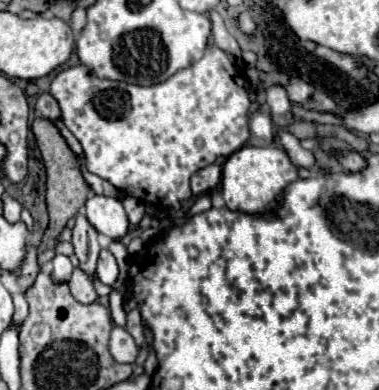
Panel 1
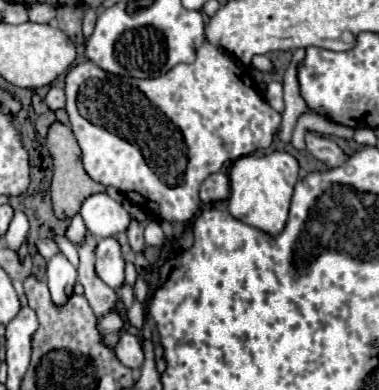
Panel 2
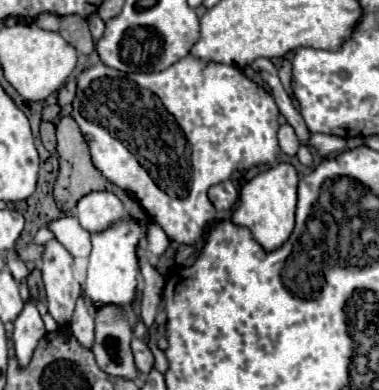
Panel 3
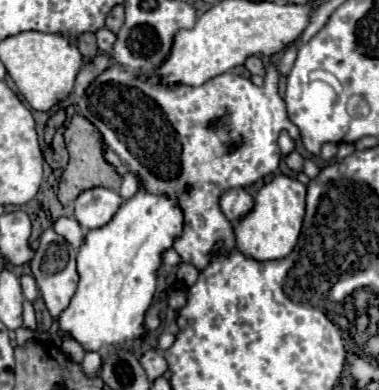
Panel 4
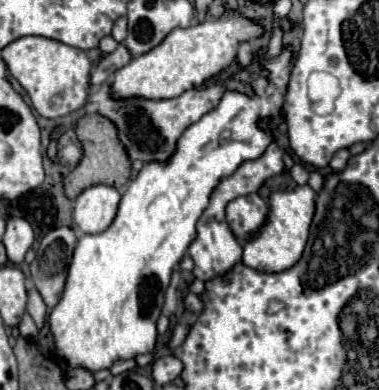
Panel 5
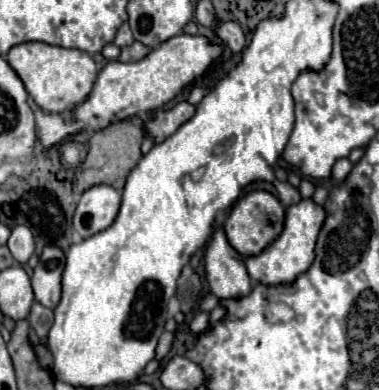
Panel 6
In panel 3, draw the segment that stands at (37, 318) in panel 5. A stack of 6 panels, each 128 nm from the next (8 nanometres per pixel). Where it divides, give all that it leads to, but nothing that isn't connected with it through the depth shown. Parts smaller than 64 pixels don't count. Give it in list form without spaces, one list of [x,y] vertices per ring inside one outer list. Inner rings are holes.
[[[8,250],[8,270],[12,272],[12,276],[14,276],[18,282],[26,280],[28,274],[30,274],[28,268],[26,268],[26,264],[24,264],[22,260],[18,260],[16,250]]]

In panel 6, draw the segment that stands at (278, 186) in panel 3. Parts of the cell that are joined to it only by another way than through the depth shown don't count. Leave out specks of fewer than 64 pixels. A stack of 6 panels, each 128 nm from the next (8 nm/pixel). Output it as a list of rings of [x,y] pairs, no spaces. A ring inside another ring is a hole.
[[[302,200],[300,204],[288,206],[286,208],[286,226],[284,226],[284,232],[280,234],[280,238],[274,244],[270,244],[260,256],[250,256],[246,260],[250,278],[258,284],[292,284],[292,280],[296,280],[296,276],[304,274],[312,266],[312,260],[316,258],[316,252],[314,252],[316,240],[324,226],[324,220],[326,220],[326,212],[324,212],[324,208],[316,206],[314,200]]]

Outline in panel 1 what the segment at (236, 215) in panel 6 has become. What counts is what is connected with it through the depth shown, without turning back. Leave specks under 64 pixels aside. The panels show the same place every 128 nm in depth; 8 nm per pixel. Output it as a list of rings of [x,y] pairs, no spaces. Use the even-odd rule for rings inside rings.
[[[210,164],[210,166],[202,168],[200,172],[196,172],[192,176],[192,192],[194,192],[194,196],[200,196],[204,192],[210,192],[210,190],[218,188],[220,180],[222,180],[222,170],[220,170],[218,164]]]

